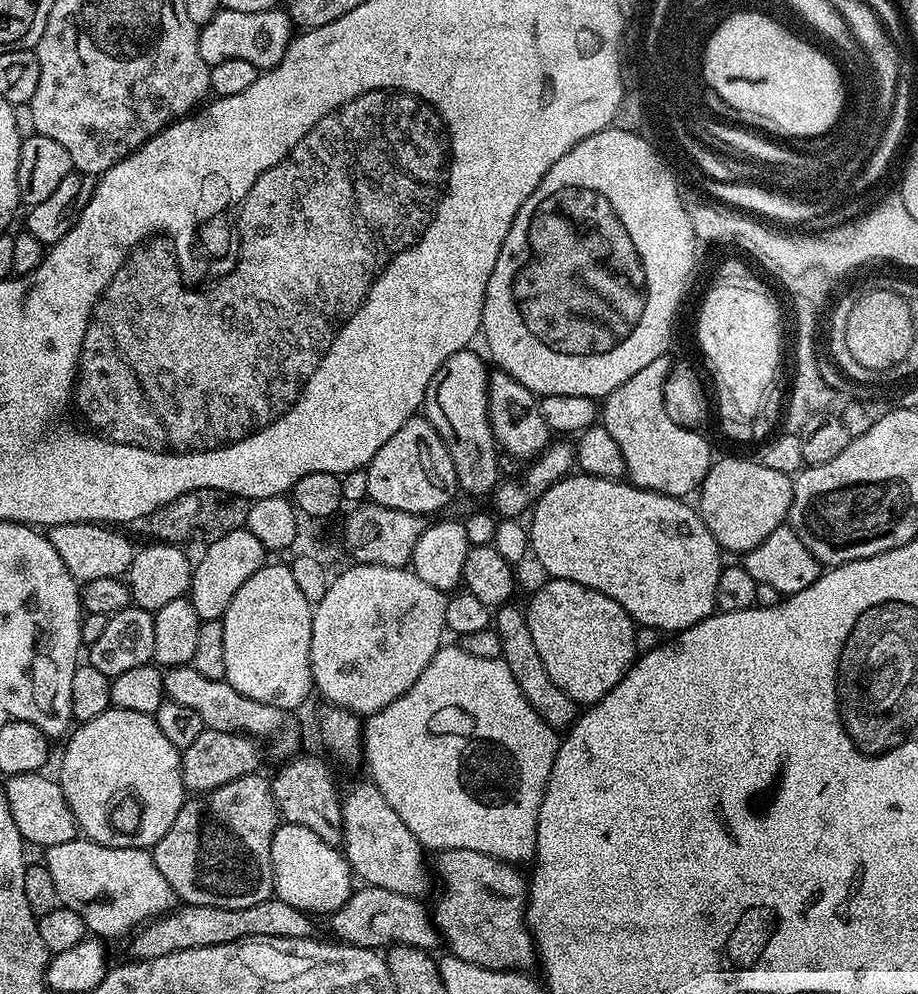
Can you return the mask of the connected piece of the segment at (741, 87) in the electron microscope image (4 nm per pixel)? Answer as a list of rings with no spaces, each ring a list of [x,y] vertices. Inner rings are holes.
[[[736,12],[726,17],[706,41],[702,80],[713,91],[719,87],[720,97],[733,100],[740,114],[769,120],[776,124],[778,131],[795,138],[826,135],[841,119],[846,108],[846,94],[844,98],[844,80],[835,62],[814,45],[787,32],[778,21],[760,12]]]

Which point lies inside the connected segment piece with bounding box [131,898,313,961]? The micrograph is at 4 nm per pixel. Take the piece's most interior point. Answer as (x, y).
(189, 926)

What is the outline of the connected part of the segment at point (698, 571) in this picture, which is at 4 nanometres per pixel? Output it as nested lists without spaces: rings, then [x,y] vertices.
[[[569,474],[564,479],[558,481],[554,486],[550,486],[544,494],[537,498],[534,507],[531,509],[532,524],[527,525],[528,543],[531,555],[536,556],[536,560],[548,571],[547,575],[553,580],[569,580],[578,582],[590,590],[598,590],[606,594],[606,598],[614,598],[622,610],[642,628],[657,628],[661,634],[675,634],[684,631],[685,628],[694,626],[702,622],[708,616],[713,615],[716,608],[716,591],[718,590],[718,578],[722,567],[722,549],[716,543],[716,539],[710,534],[710,530],[704,524],[703,518],[695,507],[692,508],[683,499],[666,494],[651,492],[645,488],[637,488],[631,482],[617,482],[615,480],[603,480],[583,474]]]

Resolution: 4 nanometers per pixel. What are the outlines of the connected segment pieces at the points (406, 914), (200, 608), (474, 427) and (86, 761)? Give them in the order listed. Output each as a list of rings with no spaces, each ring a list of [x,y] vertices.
[[[360,886],[339,910],[331,913],[332,932],[337,941],[353,944],[359,948],[387,949],[391,945],[408,945],[414,948],[432,950],[442,937],[434,923],[429,909],[420,905],[414,896],[394,894],[394,890]]]
[[[247,526],[238,530],[230,530],[223,538],[210,542],[200,556],[200,561],[195,561],[192,570],[192,585],[188,587],[187,599],[191,600],[194,610],[201,620],[219,620],[224,611],[234,602],[234,594],[242,590],[242,585],[254,578],[258,570],[266,563],[266,550],[254,534],[250,534]]]
[[[472,351],[450,354],[450,358],[438,366],[438,374],[434,374],[434,378],[430,378],[430,386],[426,386],[422,415],[430,422],[430,426],[434,426],[434,430],[438,430],[446,450],[450,450],[450,462],[454,462],[459,491],[469,492],[472,496],[484,496],[487,492],[488,495],[495,493],[496,485],[502,479],[501,453],[488,421],[490,368],[483,355],[480,357]]]
[[[111,706],[98,714],[98,718],[73,727],[66,743],[58,783],[74,814],[77,829],[102,846],[155,848],[162,834],[174,826],[174,818],[178,818],[178,810],[182,810],[186,799],[184,775],[180,769],[181,749],[170,746],[166,734],[158,730],[152,716]]]

